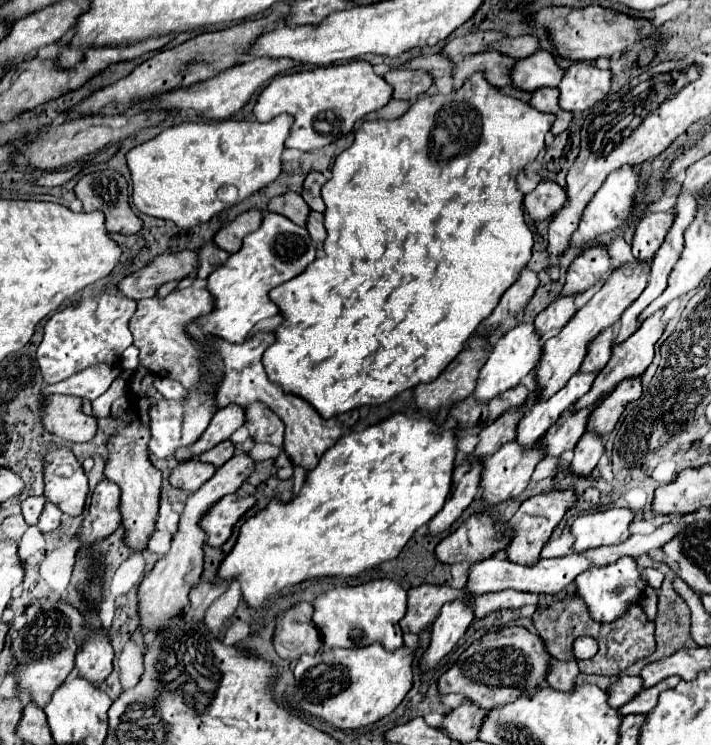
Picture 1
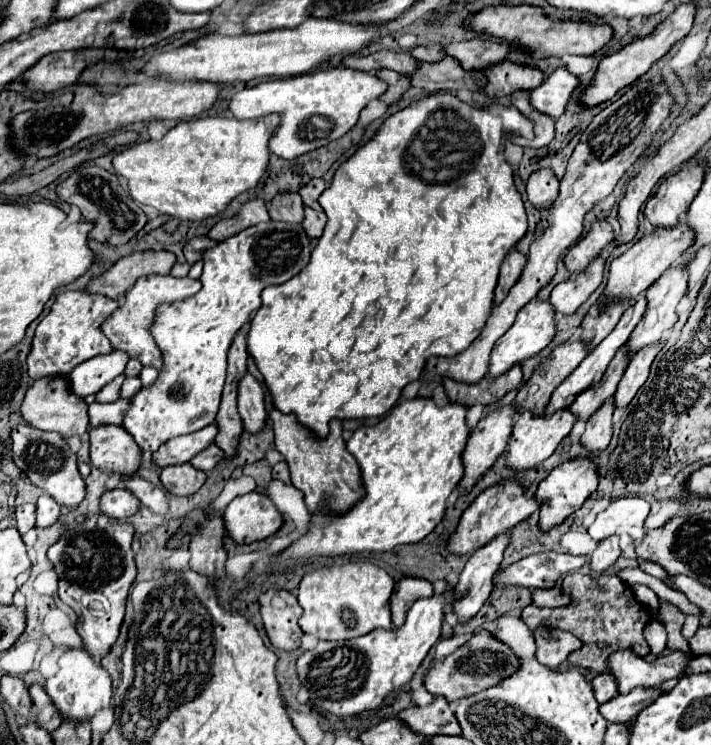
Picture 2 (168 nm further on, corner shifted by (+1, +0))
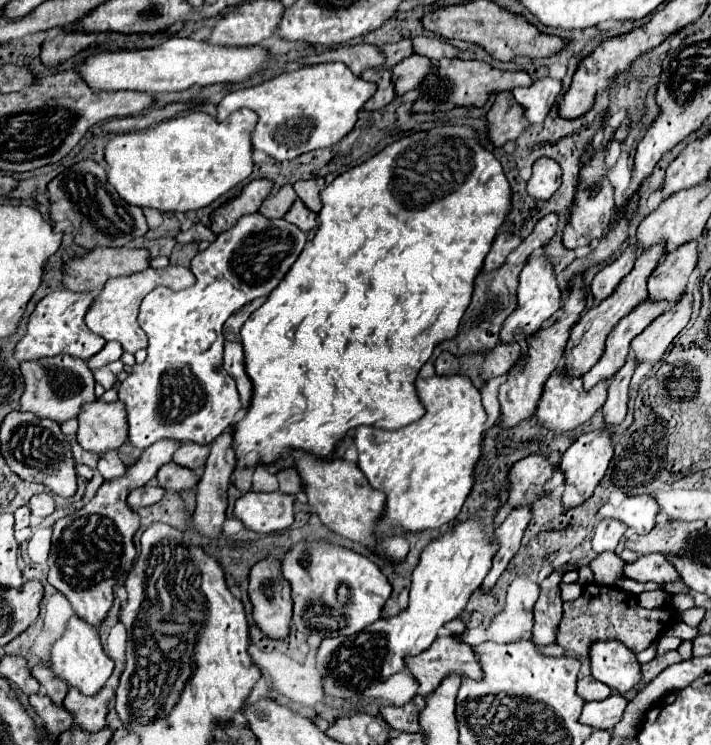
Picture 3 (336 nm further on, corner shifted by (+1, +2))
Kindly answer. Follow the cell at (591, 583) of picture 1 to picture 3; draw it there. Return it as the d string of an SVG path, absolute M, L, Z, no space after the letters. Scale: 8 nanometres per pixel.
M602 519L596 527L596 535L592 539L592 549L596 553L604 553L604 551L616 551L620 539L626 533L626 525L622 525L616 519Z

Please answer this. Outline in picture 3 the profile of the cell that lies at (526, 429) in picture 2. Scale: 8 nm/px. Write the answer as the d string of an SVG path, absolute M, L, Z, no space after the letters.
M560 363L558 369L550 375L550 379L544 385L544 391L542 391L542 397L540 397L538 405L536 405L534 417L538 419L540 427L564 433L564 431L572 431L578 425L586 423L602 407L604 401L606 401L606 383L604 381L598 383L598 387L594 387L590 391L584 391L580 377L568 379L568 377L562 375L562 363Z

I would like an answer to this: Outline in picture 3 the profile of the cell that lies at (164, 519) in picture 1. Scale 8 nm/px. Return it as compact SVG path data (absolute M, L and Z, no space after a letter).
M104 453L98 459L98 471L106 479L118 479L118 477L126 475L126 465L120 461L120 457L116 453Z

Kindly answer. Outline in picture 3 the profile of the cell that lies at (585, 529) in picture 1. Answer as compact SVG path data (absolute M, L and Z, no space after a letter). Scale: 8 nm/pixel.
M636 495L636 497L626 497L618 505L606 503L604 507L600 507L596 517L598 519L606 519L606 517L618 519L632 533L646 535L646 533L650 533L650 529L656 523L654 521L656 513L658 513L658 505L656 505L656 501L652 497L648 497L648 495Z

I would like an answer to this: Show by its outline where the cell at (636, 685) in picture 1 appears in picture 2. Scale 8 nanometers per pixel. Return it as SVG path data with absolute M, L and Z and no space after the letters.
M602 673L602 675L596 675L592 681L592 689L594 689L594 697L598 703L606 703L610 701L612 697L618 695L618 687L614 685L614 677L608 675L608 673Z

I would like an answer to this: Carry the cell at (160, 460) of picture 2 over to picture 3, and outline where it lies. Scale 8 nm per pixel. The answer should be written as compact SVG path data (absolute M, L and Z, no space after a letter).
M162 439L154 443L132 467L128 467L124 477L106 481L90 503L54 523L52 549L48 555L48 583L64 593L74 613L92 627L100 627L106 619L114 603L114 585L124 573L130 573L136 559L134 533L138 531L138 515L126 505L126 497L132 489L142 487L156 477L158 469L172 461L172 453L178 451L178 445L182 445L182 441Z

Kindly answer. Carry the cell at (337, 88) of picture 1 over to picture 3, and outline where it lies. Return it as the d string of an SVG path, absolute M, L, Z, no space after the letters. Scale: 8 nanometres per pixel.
M320 63L314 67L282 73L254 87L228 93L218 105L216 119L222 121L232 111L242 107L256 111L260 119L252 133L254 149L284 161L338 143L352 131L358 121L358 111L374 95L374 89L378 89L378 85L362 81L342 63Z

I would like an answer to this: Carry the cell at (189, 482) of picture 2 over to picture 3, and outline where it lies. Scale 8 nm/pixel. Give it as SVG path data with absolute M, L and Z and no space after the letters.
M174 461L162 465L158 475L156 475L156 479L158 479L158 485L162 489L166 489L166 491L194 489L198 485L198 481L200 481L200 477L194 471L182 467L182 465L174 463Z

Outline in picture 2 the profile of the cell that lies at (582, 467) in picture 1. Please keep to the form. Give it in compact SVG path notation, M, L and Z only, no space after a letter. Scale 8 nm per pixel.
M606 399L602 407L588 419L586 431L582 435L582 443L588 451L602 451L608 447L612 439L612 413L616 405L614 399Z

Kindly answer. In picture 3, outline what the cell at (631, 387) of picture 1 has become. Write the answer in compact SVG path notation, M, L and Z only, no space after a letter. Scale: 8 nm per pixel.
M684 295L670 311L666 311L662 317L656 317L630 345L634 357L638 357L638 363L656 365L672 339L686 327L690 313L690 301Z

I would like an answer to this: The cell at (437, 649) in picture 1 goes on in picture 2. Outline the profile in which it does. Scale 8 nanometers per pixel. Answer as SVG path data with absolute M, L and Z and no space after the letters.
M502 533L498 535L498 539L492 539L490 543L472 553L456 585L456 593L460 599L454 605L454 615L458 617L458 621L472 619L480 611L484 601L490 597L494 589L494 575L500 569L504 549L508 545L510 533Z

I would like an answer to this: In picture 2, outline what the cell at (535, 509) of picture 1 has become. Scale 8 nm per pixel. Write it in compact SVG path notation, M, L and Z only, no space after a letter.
M576 457L566 463L560 463L556 469L552 469L550 475L536 489L538 499L542 499L542 507L540 507L542 531L550 531L552 527L560 525L568 515L578 511L582 507L582 503L596 491L596 487L598 487L598 467L588 457Z

